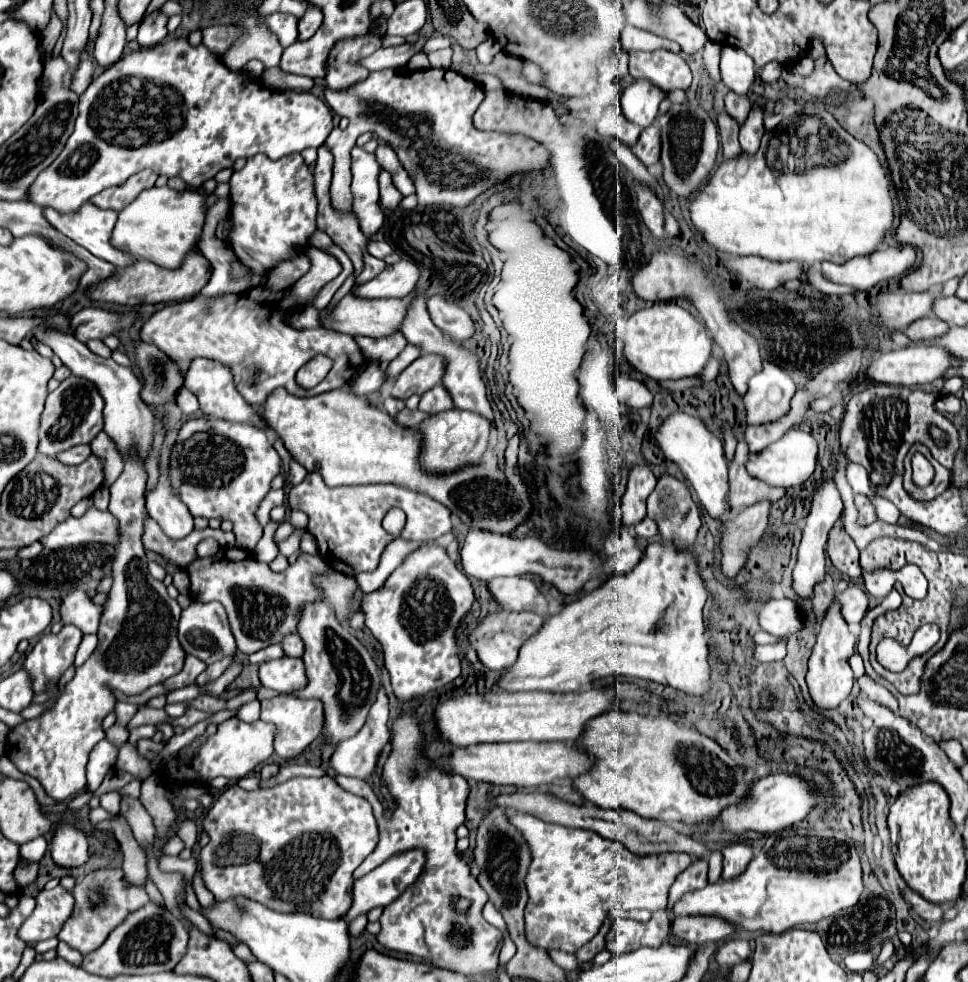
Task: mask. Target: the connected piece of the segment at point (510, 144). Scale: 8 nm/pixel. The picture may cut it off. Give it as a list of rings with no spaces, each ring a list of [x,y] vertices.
[[[395,70],[371,72],[367,80],[349,88],[349,92],[325,90],[325,102],[337,114],[349,114],[349,126],[344,130],[333,128],[323,146],[333,154],[333,180],[331,180],[331,200],[339,212],[351,212],[351,148],[363,132],[375,132],[379,140],[389,142],[397,152],[403,168],[409,172],[421,206],[447,204],[457,208],[467,208],[479,194],[493,188],[497,182],[505,182],[513,174],[537,172],[549,168],[551,152],[525,136],[505,136],[501,132],[481,132],[473,126],[473,112],[485,98],[483,88],[453,70],[413,70],[413,74],[395,74]]]

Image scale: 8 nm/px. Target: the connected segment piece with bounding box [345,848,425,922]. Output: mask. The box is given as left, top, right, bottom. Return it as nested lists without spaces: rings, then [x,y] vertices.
[[[419,848],[407,850],[407,852],[397,852],[391,858],[387,858],[381,866],[377,866],[375,870],[371,870],[369,874],[365,874],[363,878],[359,878],[355,882],[355,888],[353,888],[353,906],[347,912],[345,920],[351,922],[355,916],[367,914],[375,906],[387,906],[387,904],[391,904],[393,898],[397,898],[407,886],[411,886],[417,880],[417,876],[421,874],[423,866],[425,866],[425,852],[419,850]]]

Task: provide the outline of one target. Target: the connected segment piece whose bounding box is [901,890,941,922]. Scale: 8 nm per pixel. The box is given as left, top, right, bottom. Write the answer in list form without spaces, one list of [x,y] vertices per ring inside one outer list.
[[[901,890],[901,896],[911,906],[911,910],[917,916],[921,916],[923,920],[927,920],[927,922],[941,922],[941,906],[927,902],[919,894],[915,894],[913,890]]]

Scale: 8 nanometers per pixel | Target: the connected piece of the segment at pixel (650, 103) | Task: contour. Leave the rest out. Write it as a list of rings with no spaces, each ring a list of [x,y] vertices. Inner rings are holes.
[[[637,78],[633,80],[625,94],[623,94],[623,112],[627,116],[627,120],[633,120],[635,124],[639,124],[641,128],[647,128],[653,124],[655,116],[657,116],[657,108],[661,104],[661,100],[665,100],[667,94],[655,86],[653,82],[645,80],[645,78]]]

